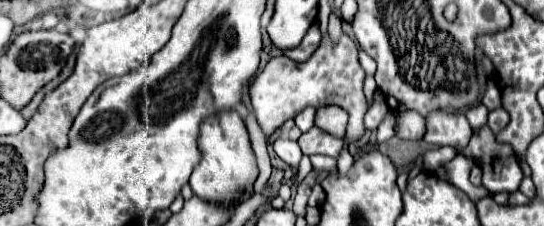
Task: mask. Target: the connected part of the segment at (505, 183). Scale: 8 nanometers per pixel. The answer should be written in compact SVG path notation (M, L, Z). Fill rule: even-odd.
M488 127L476 131L462 151L468 157L474 157L482 167L482 183L492 193L512 193L518 189L522 181L522 169L508 145L500 145L494 139L494 133Z

